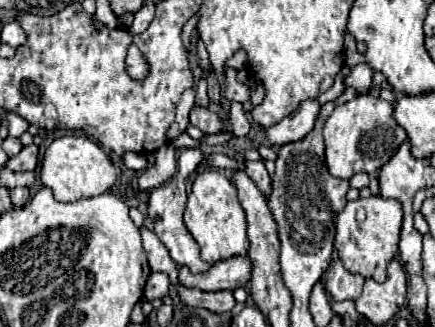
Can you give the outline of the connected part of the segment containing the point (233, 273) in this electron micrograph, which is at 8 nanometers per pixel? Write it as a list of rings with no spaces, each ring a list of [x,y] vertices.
[[[232,256],[228,260],[216,262],[204,274],[192,274],[186,266],[178,266],[178,280],[186,288],[198,288],[204,292],[218,292],[218,290],[236,290],[246,286],[250,280],[252,264],[246,256]]]

